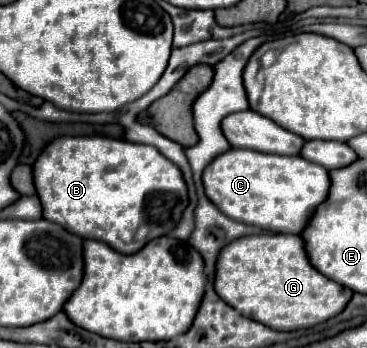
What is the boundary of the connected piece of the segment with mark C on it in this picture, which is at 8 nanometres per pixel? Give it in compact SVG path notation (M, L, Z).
M230 148L222 156L218 156L204 170L202 182L212 202L216 202L216 206L220 206L220 210L224 210L224 214L228 214L230 218L248 222L266 232L282 232L282 234L302 234L316 208L328 198L328 190L330 190L330 174L320 164L308 162L302 156L278 156L278 154L264 154L264 152L242 150L242 148Z

